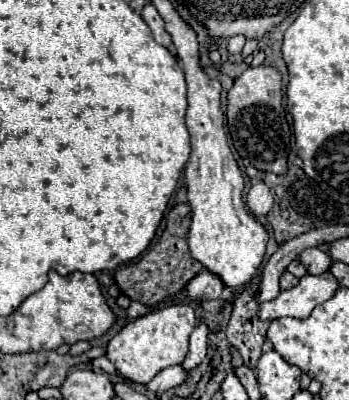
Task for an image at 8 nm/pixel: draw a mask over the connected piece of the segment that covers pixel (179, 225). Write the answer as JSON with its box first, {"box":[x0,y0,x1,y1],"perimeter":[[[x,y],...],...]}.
{"box":[113,204,203,308],"perimeter":[[[189,204],[173,206],[171,212],[167,214],[167,228],[161,234],[157,246],[153,246],[153,250],[147,250],[139,260],[135,260],[131,264],[125,264],[125,266],[119,266],[115,270],[113,278],[127,298],[137,300],[137,302],[153,308],[159,302],[163,302],[167,296],[173,296],[179,290],[183,290],[187,286],[187,282],[203,270],[203,264],[193,260],[193,256],[189,252],[189,244],[187,244],[189,226],[191,226]]]}

